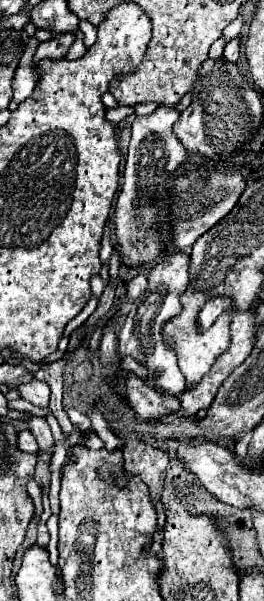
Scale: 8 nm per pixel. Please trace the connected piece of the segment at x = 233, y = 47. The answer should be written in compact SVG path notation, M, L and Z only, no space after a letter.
M236 37L234 41L230 41L230 43L224 47L224 61L236 63L236 61L238 61L238 51L240 51L240 39Z

